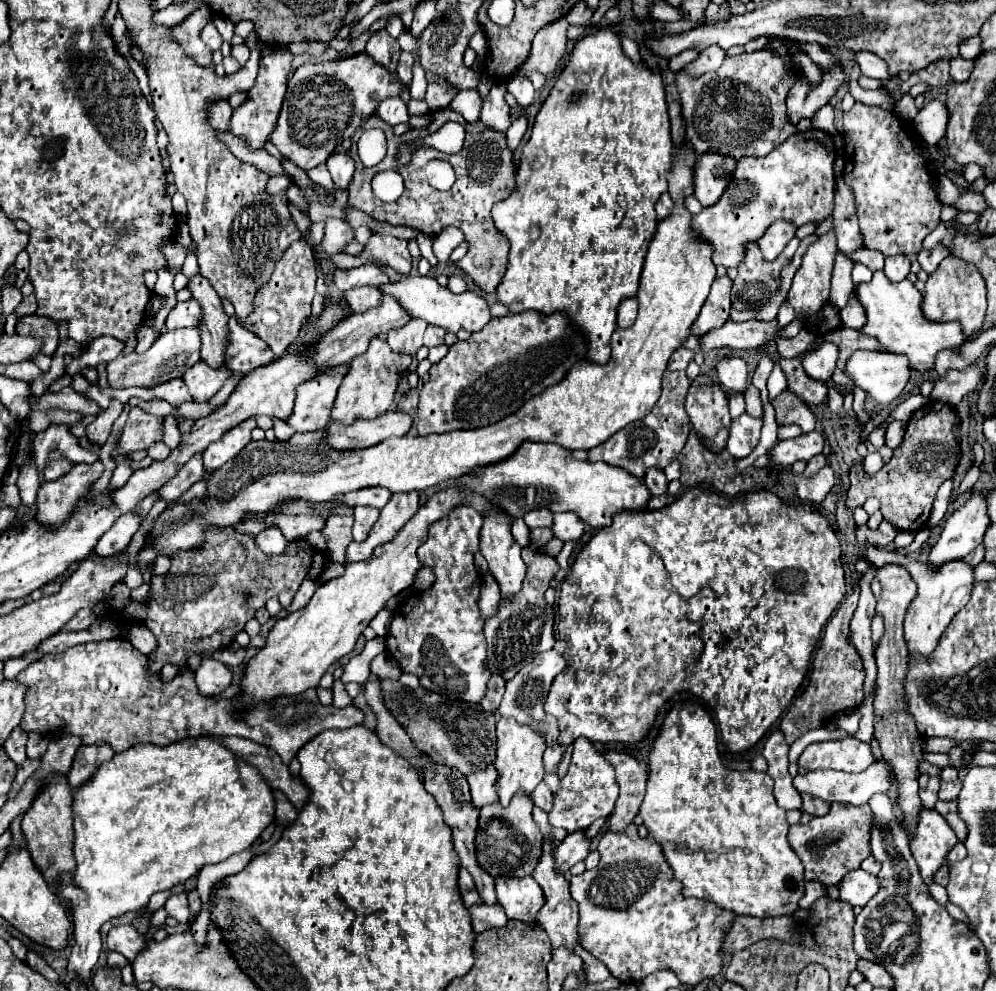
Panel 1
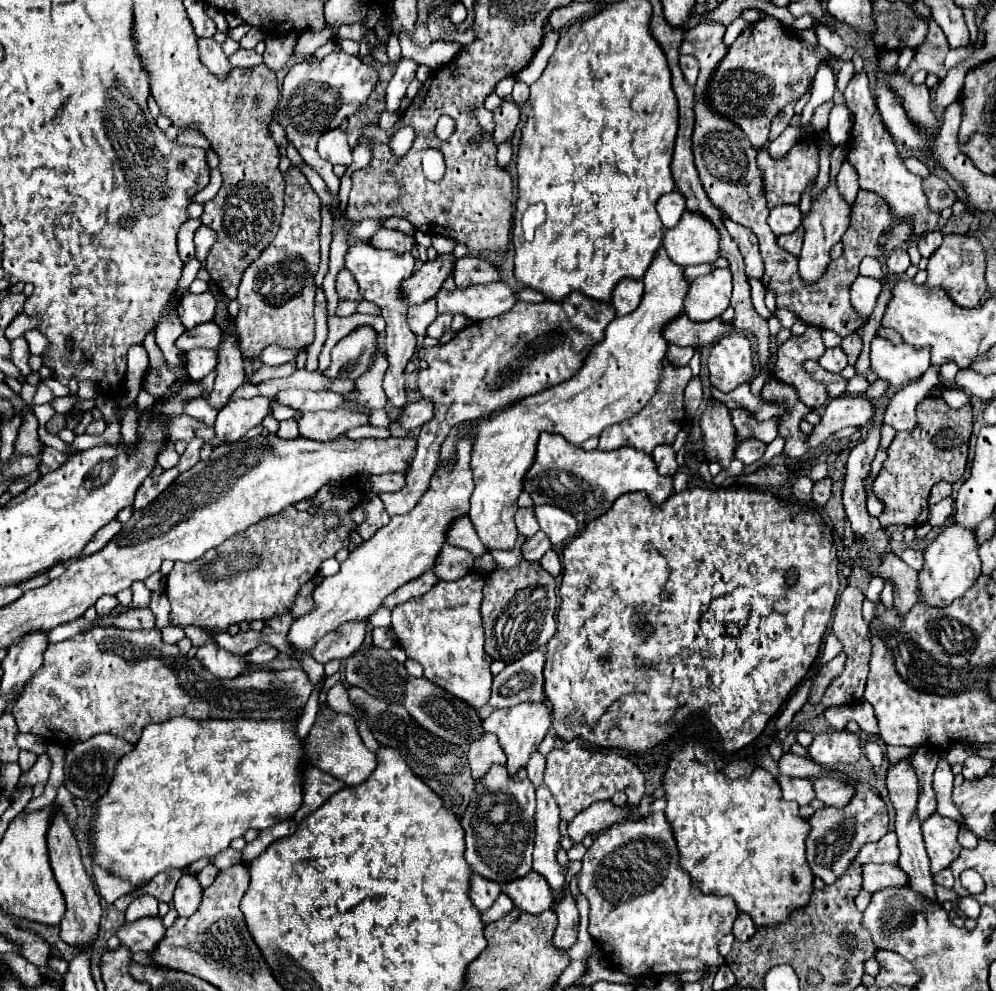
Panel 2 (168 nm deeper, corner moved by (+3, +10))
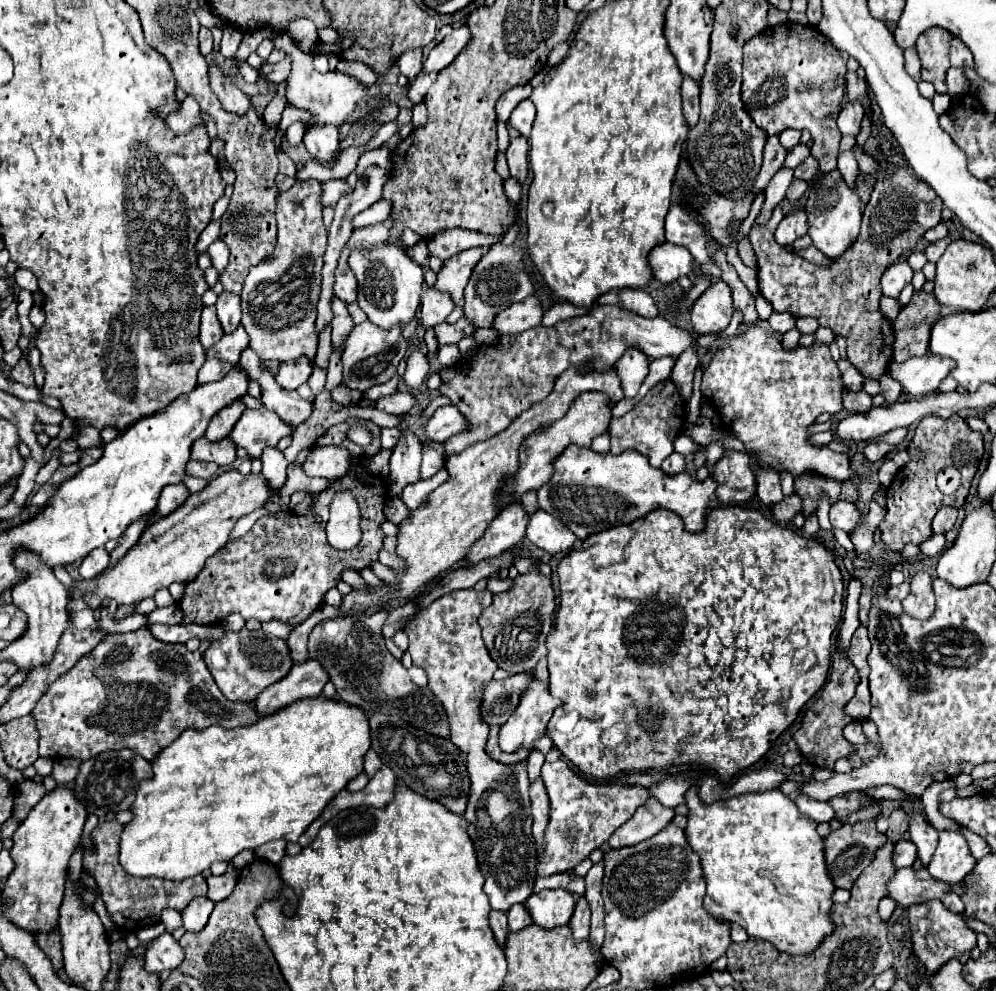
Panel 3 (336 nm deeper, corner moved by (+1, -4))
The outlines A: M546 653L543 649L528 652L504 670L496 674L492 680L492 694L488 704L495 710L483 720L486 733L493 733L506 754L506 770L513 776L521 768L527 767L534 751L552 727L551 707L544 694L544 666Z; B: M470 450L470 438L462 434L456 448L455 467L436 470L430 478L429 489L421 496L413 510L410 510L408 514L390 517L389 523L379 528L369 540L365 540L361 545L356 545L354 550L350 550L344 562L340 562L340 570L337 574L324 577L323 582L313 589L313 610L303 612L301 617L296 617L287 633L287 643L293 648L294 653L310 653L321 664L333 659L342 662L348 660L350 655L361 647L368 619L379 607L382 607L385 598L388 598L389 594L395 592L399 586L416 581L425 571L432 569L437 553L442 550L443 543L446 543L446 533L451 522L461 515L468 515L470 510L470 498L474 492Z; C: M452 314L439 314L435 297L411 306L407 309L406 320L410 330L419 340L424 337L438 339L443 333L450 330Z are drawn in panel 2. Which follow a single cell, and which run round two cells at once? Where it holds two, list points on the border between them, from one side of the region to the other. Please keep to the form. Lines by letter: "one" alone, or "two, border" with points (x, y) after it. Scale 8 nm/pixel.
A: two, border (545, 701), (524, 701), (510, 707), (495, 709)
B: two, border (367, 620), (348, 621), (336, 630), (328, 632), (310, 652)
C: two, border (439, 314), (426, 328), (426, 336)

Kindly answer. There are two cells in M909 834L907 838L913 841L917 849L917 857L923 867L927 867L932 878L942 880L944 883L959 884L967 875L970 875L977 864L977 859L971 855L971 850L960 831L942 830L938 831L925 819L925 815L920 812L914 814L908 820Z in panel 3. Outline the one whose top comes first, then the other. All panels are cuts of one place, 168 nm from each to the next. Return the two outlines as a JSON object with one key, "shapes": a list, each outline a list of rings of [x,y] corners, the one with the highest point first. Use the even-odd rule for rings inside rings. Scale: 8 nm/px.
{"shapes":[[[[922,812],[909,818],[908,825],[910,823],[911,828],[906,836],[915,844],[917,857],[921,861],[921,865],[926,867],[930,864],[933,853],[938,846],[939,831],[929,824]]],[[[939,831],[938,846],[933,853],[927,870],[932,878],[944,883],[959,884],[970,875],[977,864],[960,831]]]]}

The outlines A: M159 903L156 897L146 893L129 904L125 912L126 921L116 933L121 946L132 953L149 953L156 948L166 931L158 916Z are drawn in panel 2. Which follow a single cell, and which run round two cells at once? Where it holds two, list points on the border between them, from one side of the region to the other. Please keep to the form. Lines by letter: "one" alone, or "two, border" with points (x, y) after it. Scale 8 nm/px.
A: two, border (157, 915), (141, 917), (125, 921)

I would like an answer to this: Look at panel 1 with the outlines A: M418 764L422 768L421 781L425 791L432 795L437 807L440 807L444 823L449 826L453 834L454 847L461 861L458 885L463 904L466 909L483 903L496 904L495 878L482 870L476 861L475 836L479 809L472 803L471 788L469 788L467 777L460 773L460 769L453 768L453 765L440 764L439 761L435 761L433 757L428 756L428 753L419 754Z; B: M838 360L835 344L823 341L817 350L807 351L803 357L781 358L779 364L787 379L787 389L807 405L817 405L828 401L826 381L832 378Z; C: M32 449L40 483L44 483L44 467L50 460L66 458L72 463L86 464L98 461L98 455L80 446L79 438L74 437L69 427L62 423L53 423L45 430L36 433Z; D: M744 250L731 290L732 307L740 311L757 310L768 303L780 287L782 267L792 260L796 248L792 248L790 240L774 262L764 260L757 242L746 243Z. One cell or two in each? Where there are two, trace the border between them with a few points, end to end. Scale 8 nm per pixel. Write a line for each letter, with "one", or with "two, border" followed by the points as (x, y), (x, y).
A: two, border (461, 867), (470, 874), (483, 902)
B: two, border (801, 357), (803, 368), (815, 379), (825, 382)
C: one
D: one

